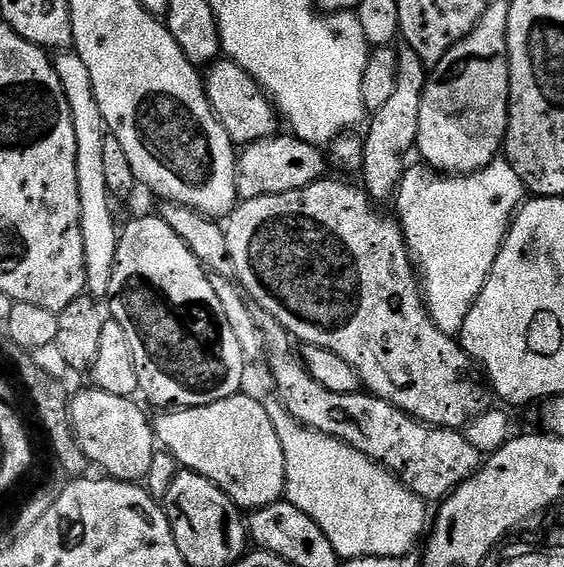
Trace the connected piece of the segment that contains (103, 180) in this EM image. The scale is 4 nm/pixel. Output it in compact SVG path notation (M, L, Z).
M65 50L56 57L55 67L59 82L67 94L67 106L71 106L71 122L75 122L75 174L79 177L79 218L83 230L83 254L85 255L85 287L88 295L108 297L111 274L115 270L115 254L119 224L113 221L113 204L107 190L107 177L103 166L103 142L107 135L105 119L95 102L95 90L91 86L91 74L76 51Z

